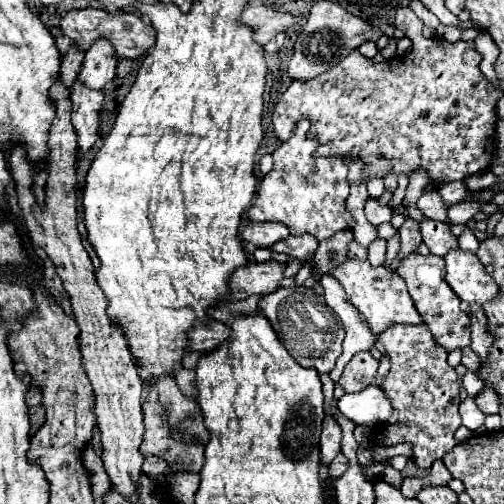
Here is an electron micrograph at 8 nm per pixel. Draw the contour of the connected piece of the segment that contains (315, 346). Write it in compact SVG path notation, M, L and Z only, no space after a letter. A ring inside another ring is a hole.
M308 287L276 289L272 295L262 297L258 307L268 317L272 329L294 361L298 361L302 367L314 367L318 373L328 373L334 367L338 355L342 353L344 325L340 317L326 305L322 295L316 295Z

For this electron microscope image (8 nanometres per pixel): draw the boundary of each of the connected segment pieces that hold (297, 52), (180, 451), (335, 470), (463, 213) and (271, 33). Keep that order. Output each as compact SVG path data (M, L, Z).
M318 1L312 5L308 21L294 43L294 55L290 57L290 63L288 63L288 77L294 81L314 79L320 73L326 73L328 69L336 67L350 51L358 49L362 43L376 41L380 35L388 35L392 31L394 27L388 27L388 25L372 27L364 19L348 13L340 3Z
M144 381L142 387L142 411L144 435L140 453L144 457L156 455L168 463L180 463L184 471L198 473L204 463L204 447L170 439L170 429L166 425L166 407L158 401L158 391L148 381Z
M338 453L334 457L334 461L330 463L330 467L328 467L328 477L338 479L338 477L342 477L346 473L346 469L348 469L348 459L342 453Z
M463 201L454 204L447 210L448 218L451 224L466 224L471 220L482 208L485 202Z
M250 5L250 7L246 7L242 11L238 21L254 31L254 41L256 43L264 45L270 39L274 39L276 33L286 31L294 23L294 17L288 15L288 13L274 11L274 9L266 7L266 5L258 5L258 7Z

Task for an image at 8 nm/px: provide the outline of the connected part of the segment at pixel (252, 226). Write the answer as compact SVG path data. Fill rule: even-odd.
M248 223L242 231L242 239L252 243L254 247L270 249L276 241L286 239L290 231L282 227L282 223Z

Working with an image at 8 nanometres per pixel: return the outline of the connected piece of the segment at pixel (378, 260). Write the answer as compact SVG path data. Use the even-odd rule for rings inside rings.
M374 239L368 245L368 263L378 267L378 265L384 265L384 261L386 261L386 241L384 239Z

